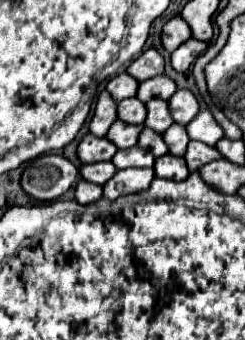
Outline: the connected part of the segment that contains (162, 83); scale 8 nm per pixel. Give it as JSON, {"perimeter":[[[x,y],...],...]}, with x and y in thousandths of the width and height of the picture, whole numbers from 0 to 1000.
{"perimeter":[[[649,221],[649,226],[624,226],[624,232],[576,238],[559,285],[567,285],[584,303],[600,303],[600,297],[616,297],[624,285],[690,291],[714,268],[722,268],[714,238],[706,238],[706,232],[690,232],[682,221]]]}

